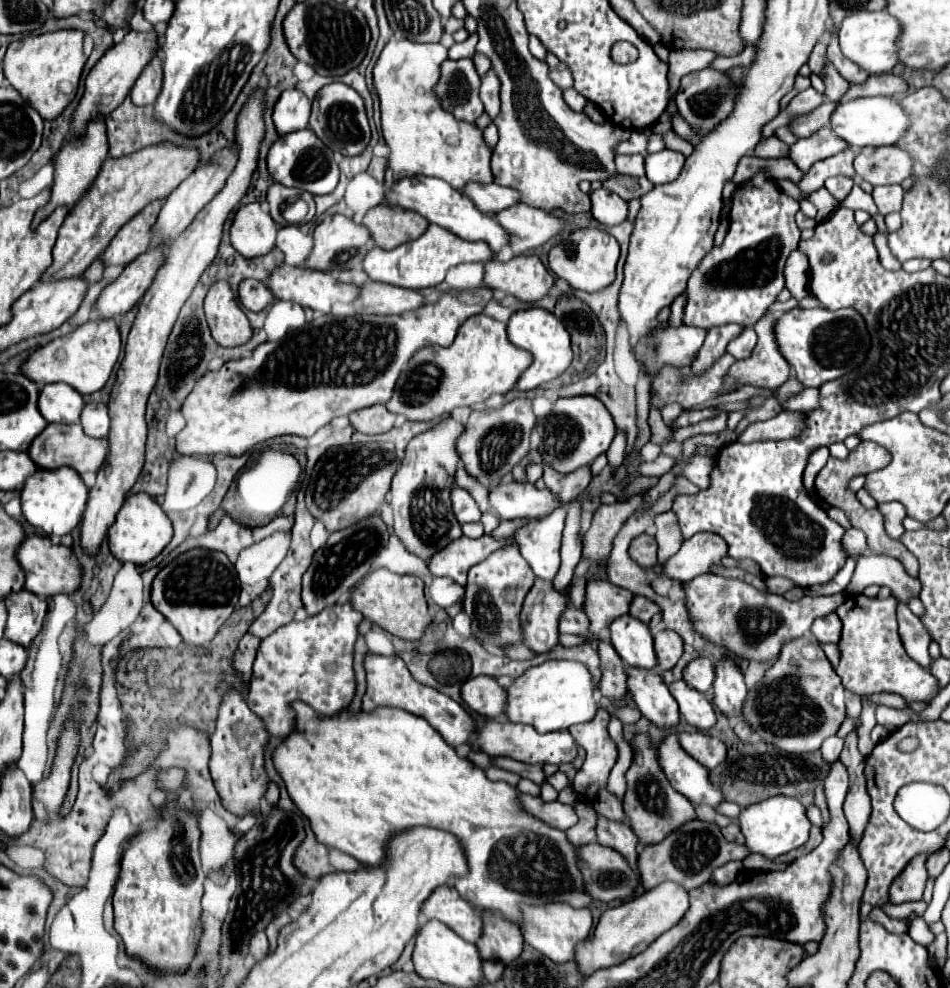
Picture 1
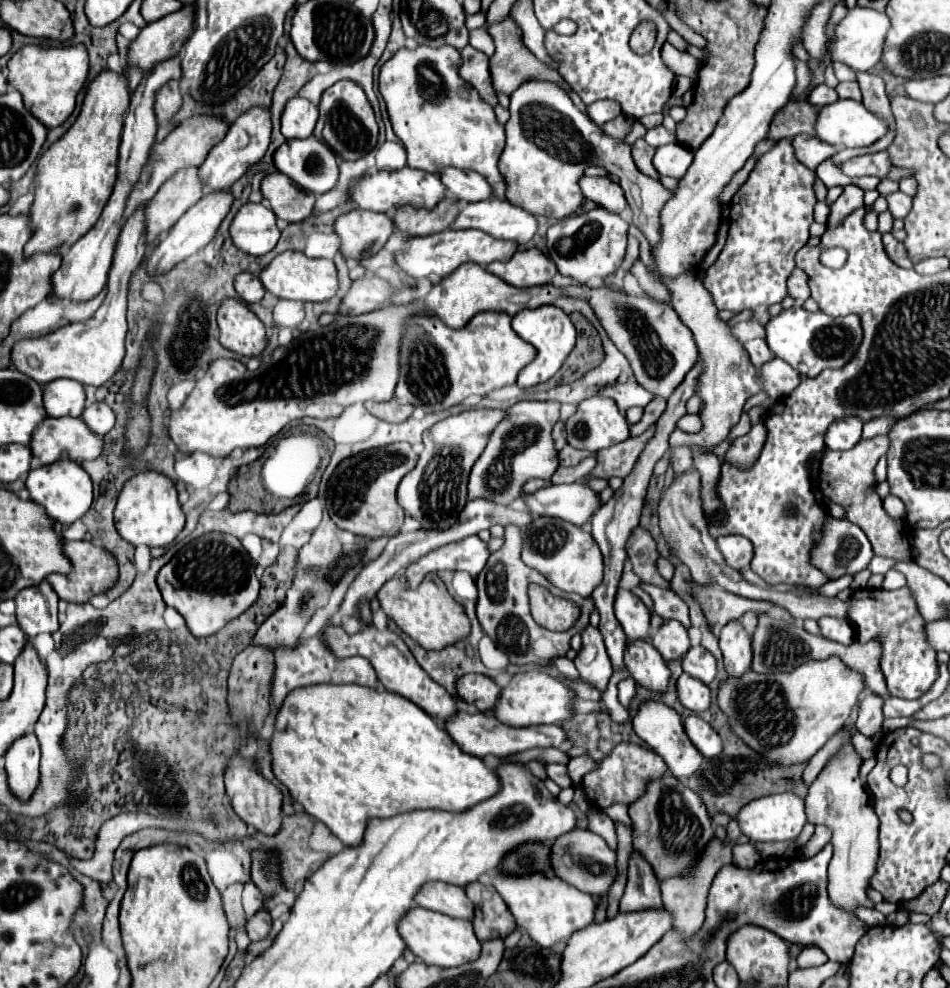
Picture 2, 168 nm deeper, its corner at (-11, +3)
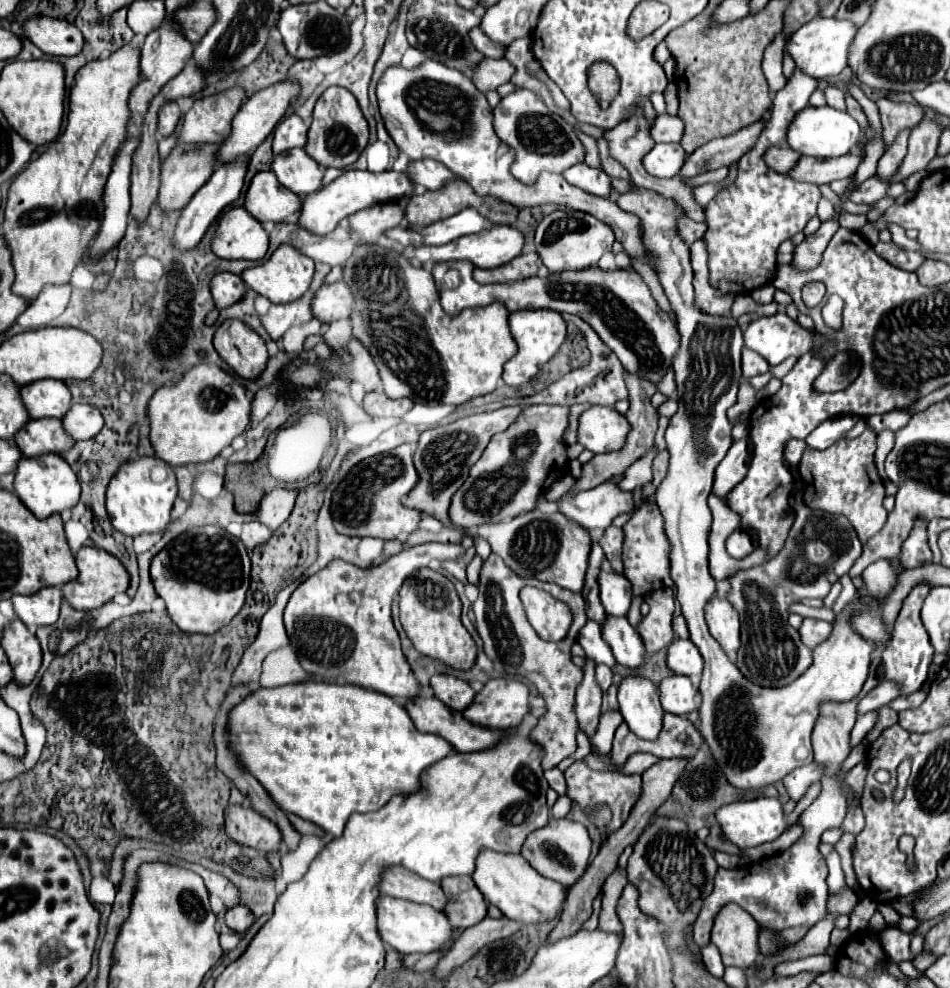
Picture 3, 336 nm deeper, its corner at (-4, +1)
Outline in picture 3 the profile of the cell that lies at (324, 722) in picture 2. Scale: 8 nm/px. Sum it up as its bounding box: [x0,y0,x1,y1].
[227,680,451,838]

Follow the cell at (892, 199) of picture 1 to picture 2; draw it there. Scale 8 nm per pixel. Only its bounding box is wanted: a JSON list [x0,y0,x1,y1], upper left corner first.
[886,190,912,218]

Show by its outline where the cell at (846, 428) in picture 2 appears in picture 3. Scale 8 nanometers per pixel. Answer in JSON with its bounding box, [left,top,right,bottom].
[807,416,857,448]

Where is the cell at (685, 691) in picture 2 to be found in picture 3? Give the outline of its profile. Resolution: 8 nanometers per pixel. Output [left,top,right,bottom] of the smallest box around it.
[659,674,699,716]

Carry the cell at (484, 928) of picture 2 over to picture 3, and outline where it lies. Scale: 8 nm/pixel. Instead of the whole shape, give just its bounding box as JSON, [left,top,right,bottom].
[441,876,487,930]

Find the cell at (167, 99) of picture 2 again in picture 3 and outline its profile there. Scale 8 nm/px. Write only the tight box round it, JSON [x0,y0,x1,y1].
[157,102,181,136]

